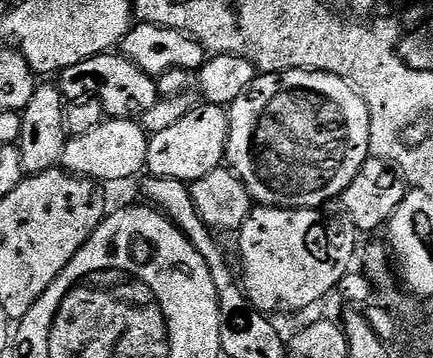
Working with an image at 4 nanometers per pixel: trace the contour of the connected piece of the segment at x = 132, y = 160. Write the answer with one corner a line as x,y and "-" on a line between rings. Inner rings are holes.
105,117
98,128
85,134
73,134
60,157
60,166
70,174
91,178
93,182
124,182
135,174
143,175
148,165
148,139
150,135
134,118

